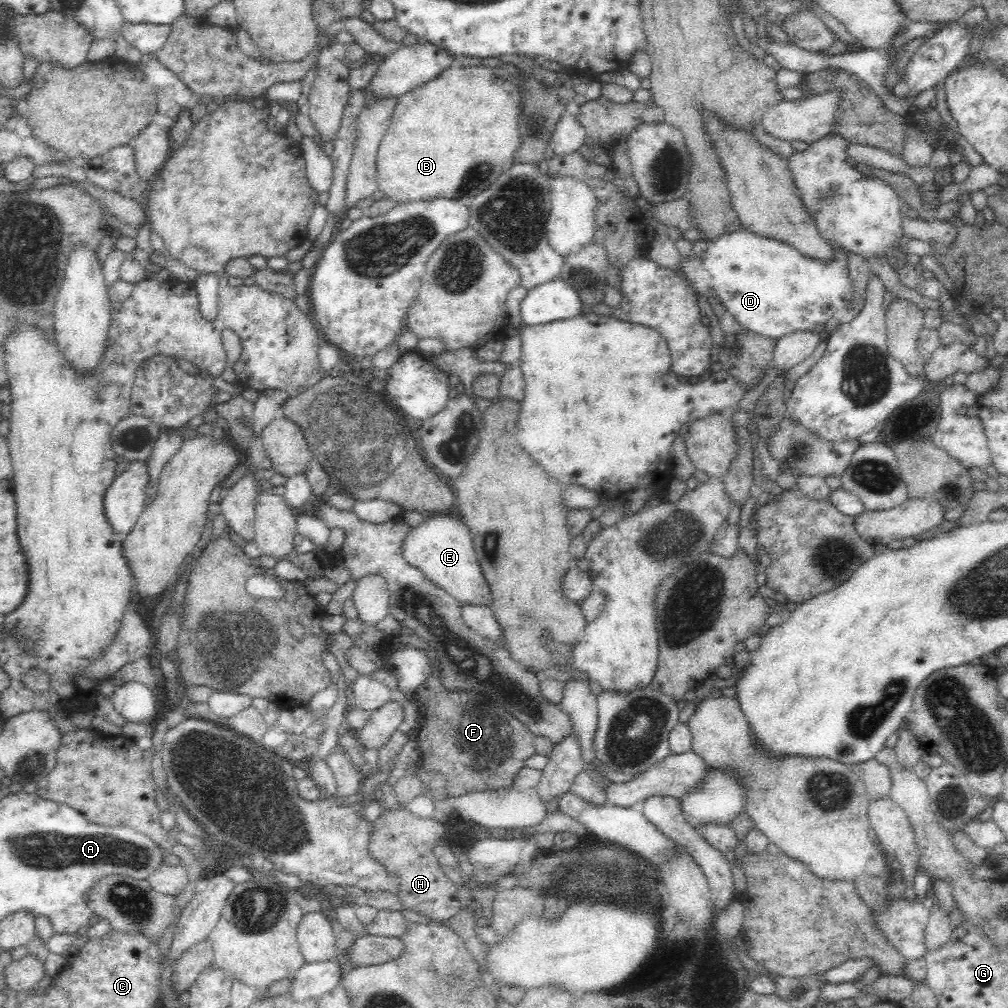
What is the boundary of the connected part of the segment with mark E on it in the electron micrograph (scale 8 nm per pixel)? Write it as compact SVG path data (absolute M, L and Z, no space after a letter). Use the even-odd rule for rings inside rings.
M448 513L428 514L427 519L420 521L417 526L412 527L410 532L406 534L406 538L401 542L401 555L404 562L420 569L429 581L446 590L446 592L458 599L458 602L472 602L486 606L489 603L488 583L481 573L480 565L473 549L471 532L461 518L453 518Z

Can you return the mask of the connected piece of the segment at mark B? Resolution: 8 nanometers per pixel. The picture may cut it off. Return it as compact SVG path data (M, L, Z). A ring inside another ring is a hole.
M482 65L448 67L412 92L406 92L396 101L388 130L377 150L377 190L396 205L438 198L458 200L466 195L475 197L481 194L513 162L513 154L520 144L517 127L519 102L516 85L497 78L492 68Z

